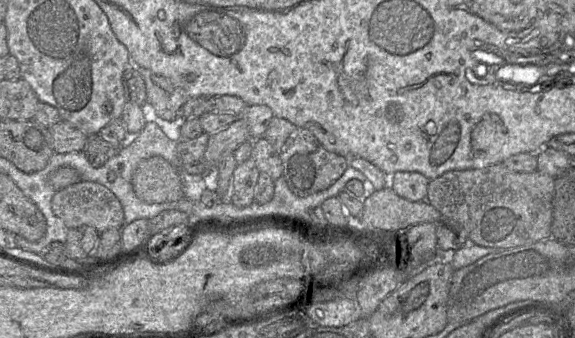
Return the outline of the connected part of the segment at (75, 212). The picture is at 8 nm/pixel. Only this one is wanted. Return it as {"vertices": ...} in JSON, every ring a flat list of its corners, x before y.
{"vertices":[[79,181,57,191,52,209,69,229,88,225,102,233,107,229,121,229,125,225,123,207,118,198,105,186,92,181]]}

